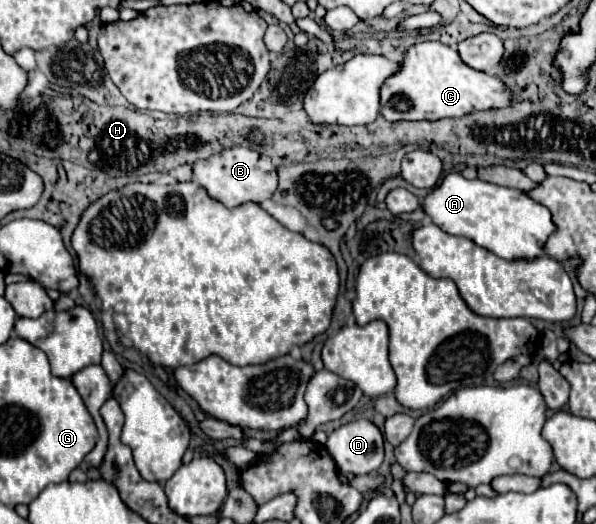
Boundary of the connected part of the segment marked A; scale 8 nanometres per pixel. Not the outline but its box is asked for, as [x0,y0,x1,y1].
[422,173,554,259]

